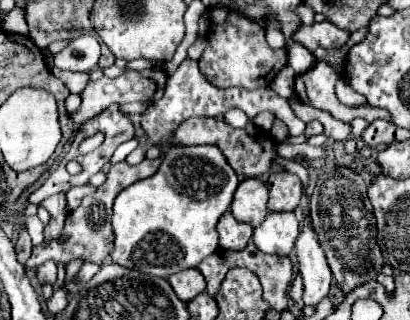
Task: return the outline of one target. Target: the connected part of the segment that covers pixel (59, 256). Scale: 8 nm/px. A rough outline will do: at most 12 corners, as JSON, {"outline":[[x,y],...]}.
{"outline":[[162,157],[112,165],[108,181],[68,213],[56,241],[34,247],[30,269],[54,259],[102,263],[114,249],[112,203],[152,177]]}

